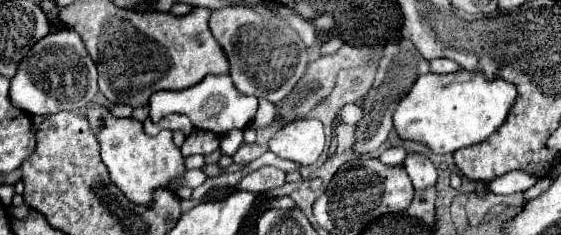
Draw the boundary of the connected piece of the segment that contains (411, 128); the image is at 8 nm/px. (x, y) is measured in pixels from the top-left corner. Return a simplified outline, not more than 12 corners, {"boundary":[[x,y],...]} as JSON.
{"boundary":[[465,69],[421,75],[393,113],[437,155],[507,119],[515,85]]}

